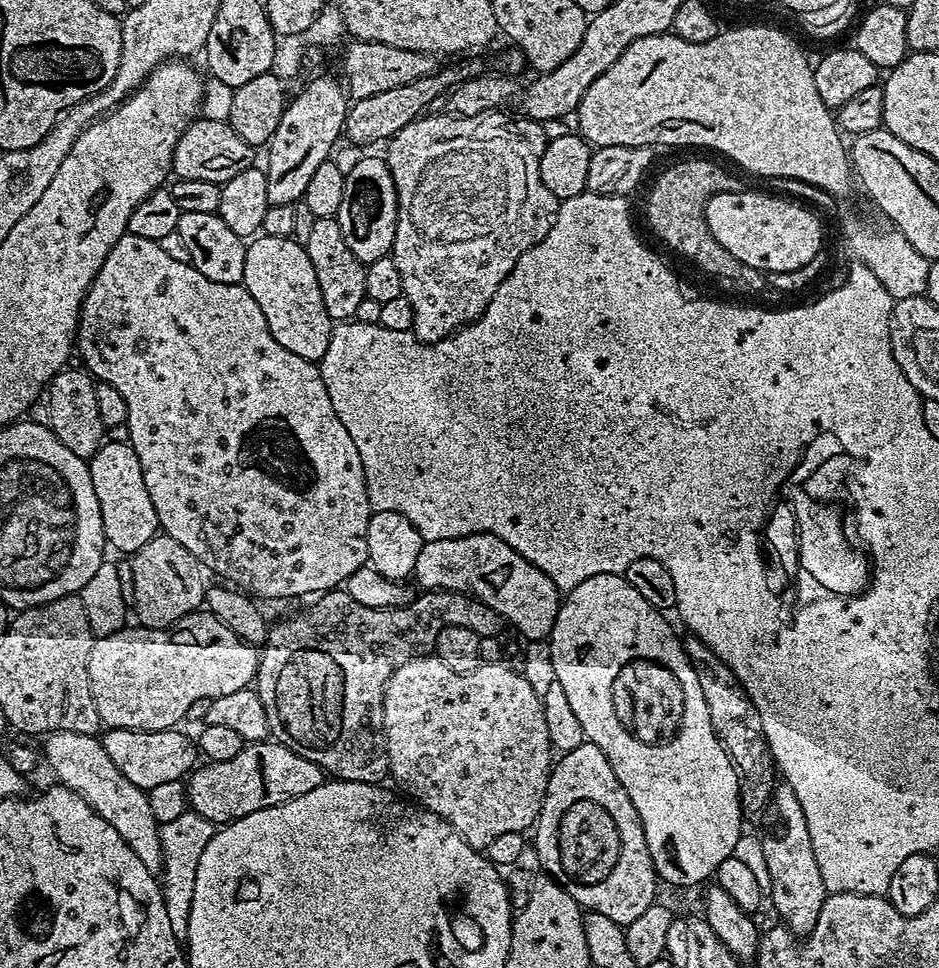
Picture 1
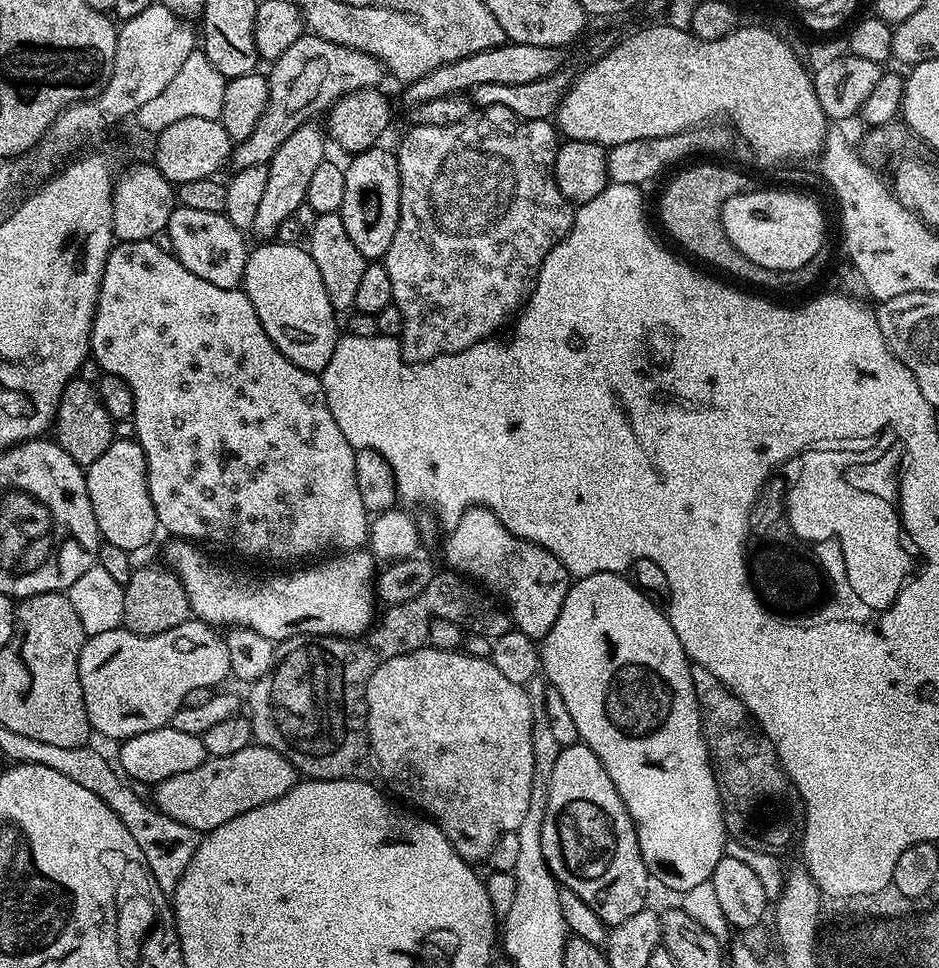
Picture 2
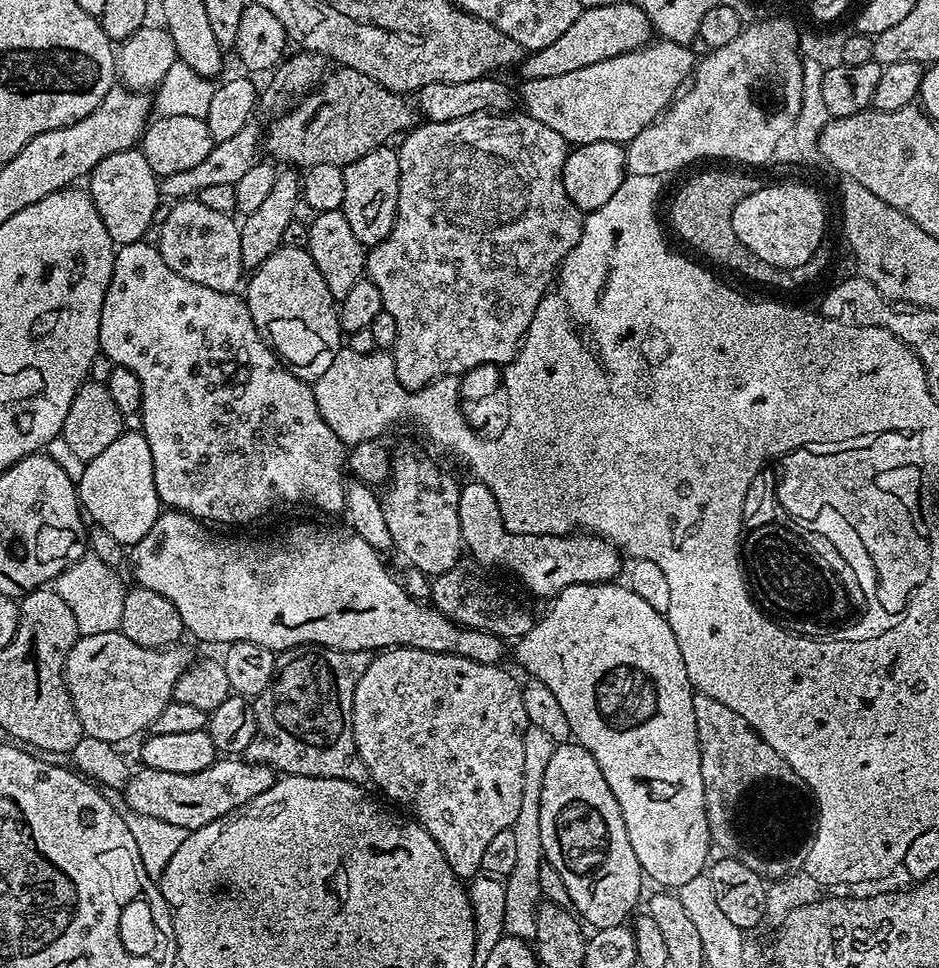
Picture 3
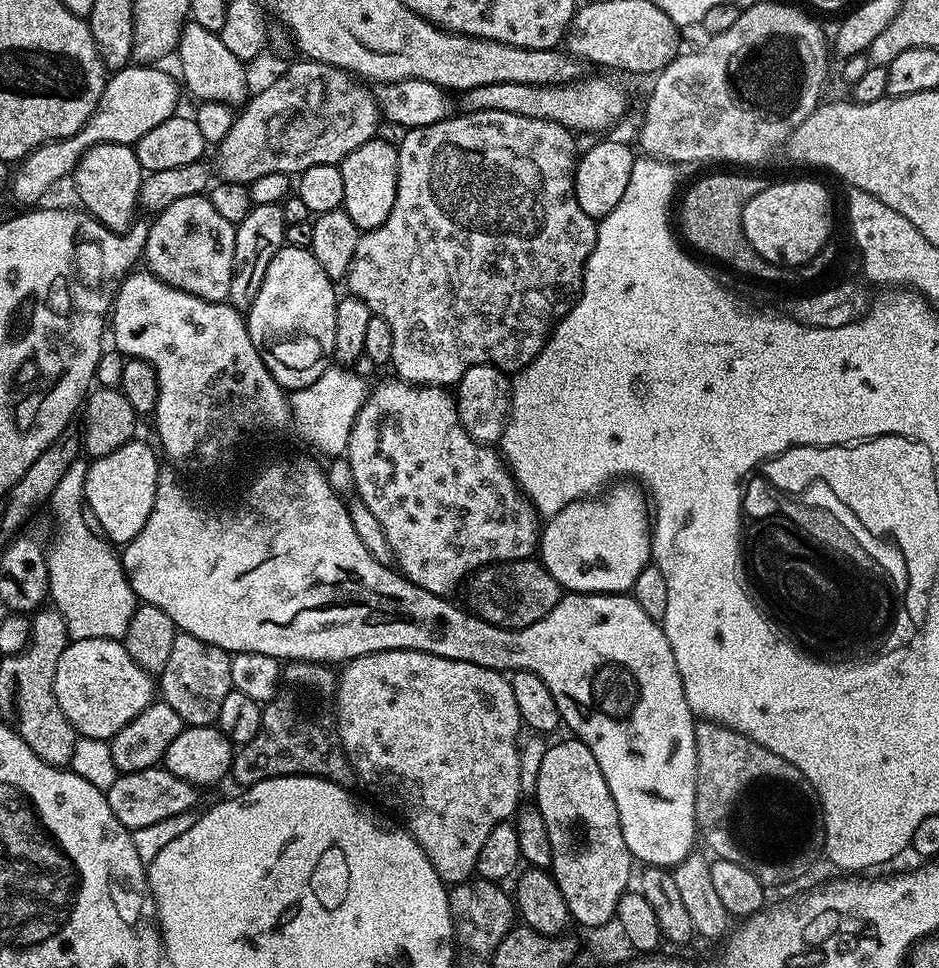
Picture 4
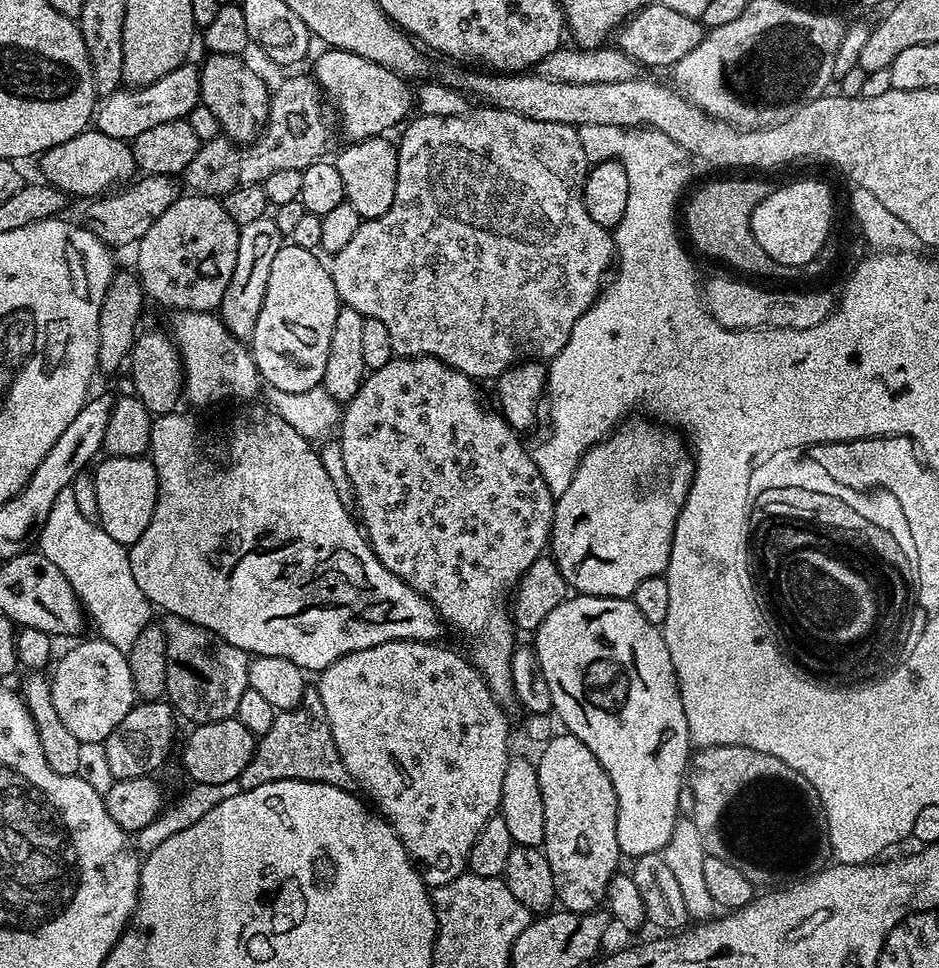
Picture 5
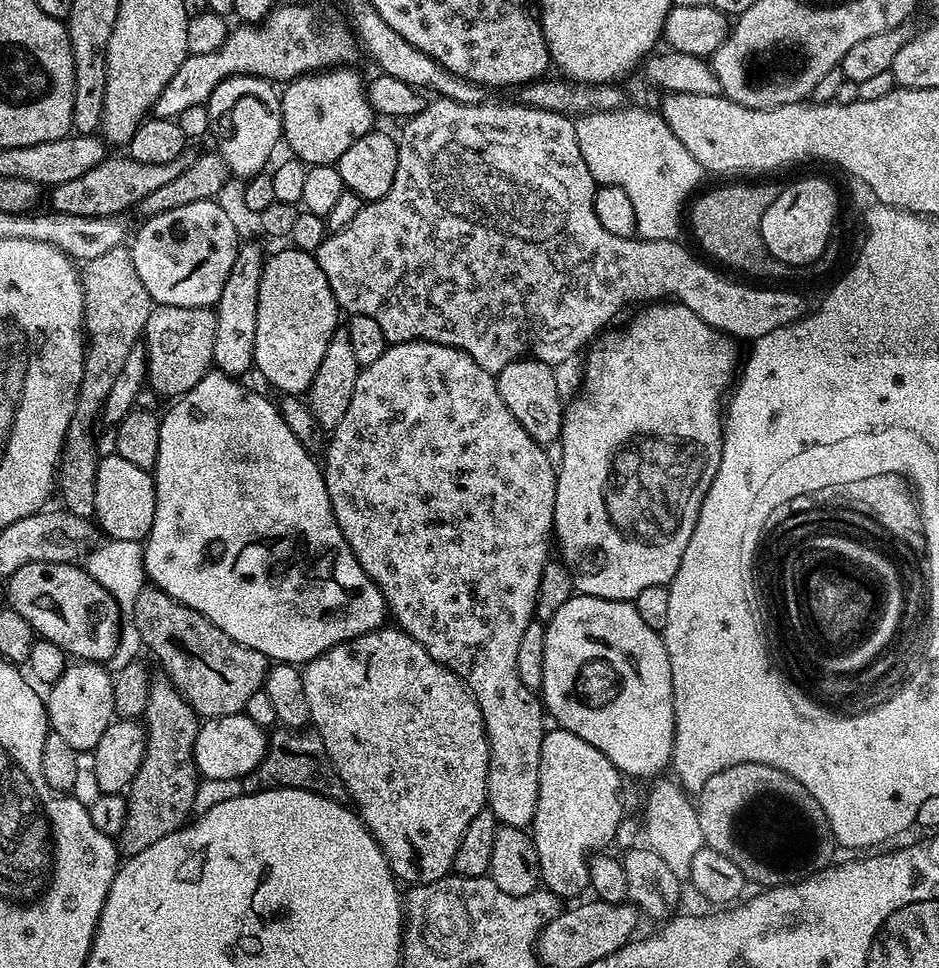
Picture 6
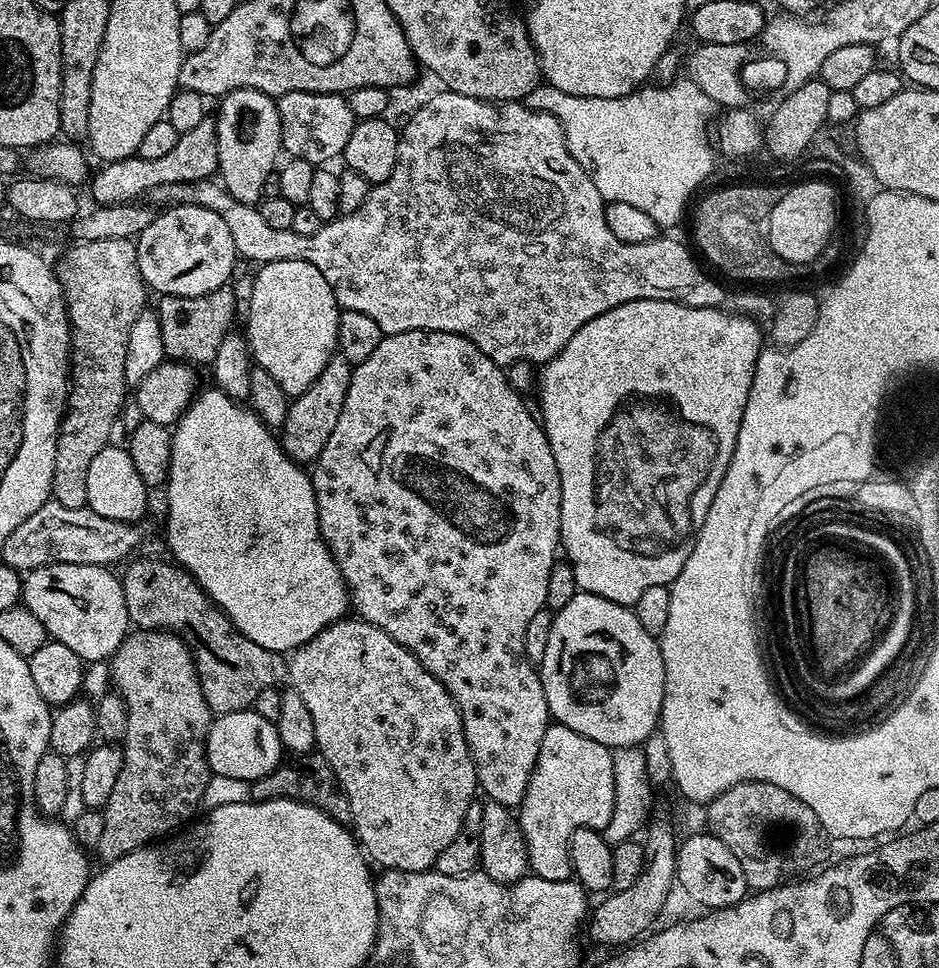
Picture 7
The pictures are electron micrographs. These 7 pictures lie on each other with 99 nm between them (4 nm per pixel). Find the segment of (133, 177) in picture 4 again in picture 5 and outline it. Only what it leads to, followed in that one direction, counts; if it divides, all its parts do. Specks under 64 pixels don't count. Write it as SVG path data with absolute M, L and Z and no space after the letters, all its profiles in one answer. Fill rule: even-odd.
M85 130L70 138L70 142L62 142L40 153L38 163L40 163L40 172L44 175L41 177L53 188L69 197L103 197L117 186L131 181L132 172L137 171L129 141L110 138L110 134L102 134L99 130ZM115 184L120 185L115 186Z

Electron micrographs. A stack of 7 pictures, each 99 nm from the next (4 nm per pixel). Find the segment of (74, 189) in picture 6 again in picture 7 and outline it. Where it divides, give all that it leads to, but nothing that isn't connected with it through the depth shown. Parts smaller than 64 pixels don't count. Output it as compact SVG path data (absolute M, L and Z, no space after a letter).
M209 118L198 122L194 130L180 133L178 146L157 160L143 160L135 155L125 160L109 160L100 169L95 169L91 177L92 196L97 205L126 204L147 197L158 186L189 184L215 177L218 172L218 142L216 141L216 121Z

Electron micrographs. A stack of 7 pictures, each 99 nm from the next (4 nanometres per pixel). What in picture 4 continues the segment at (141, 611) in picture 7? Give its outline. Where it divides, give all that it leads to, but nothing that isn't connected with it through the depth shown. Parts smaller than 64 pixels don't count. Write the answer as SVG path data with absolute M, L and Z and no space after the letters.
M177 633L170 659L158 676L158 690L163 703L173 706L189 727L211 727L221 712L226 695L233 691L229 653L202 642L193 635Z

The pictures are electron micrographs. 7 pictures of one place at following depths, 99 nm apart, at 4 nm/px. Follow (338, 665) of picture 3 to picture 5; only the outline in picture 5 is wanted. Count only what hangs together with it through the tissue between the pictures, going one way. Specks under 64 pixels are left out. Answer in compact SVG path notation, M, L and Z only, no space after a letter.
M305 687L304 697L298 706L294 706L285 712L277 711L274 718L274 726L266 730L256 741L256 749L240 775L241 789L253 788L254 786L266 786L271 780L318 780L321 784L338 786L339 788L351 789L354 781L352 775L346 770L338 750L334 746L334 738L330 734L330 726L326 720L326 710L322 710L322 700L316 693L315 687Z

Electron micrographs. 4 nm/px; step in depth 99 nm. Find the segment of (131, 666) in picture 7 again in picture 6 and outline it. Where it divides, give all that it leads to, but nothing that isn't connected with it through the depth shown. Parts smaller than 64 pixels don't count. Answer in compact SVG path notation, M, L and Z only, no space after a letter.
M169 679L152 680L142 723L148 733L146 754L126 789L126 822L118 837L119 851L125 857L146 850L146 846L154 846L158 838L166 838L166 834L174 834L189 823L201 781L194 762L194 742L202 720Z

